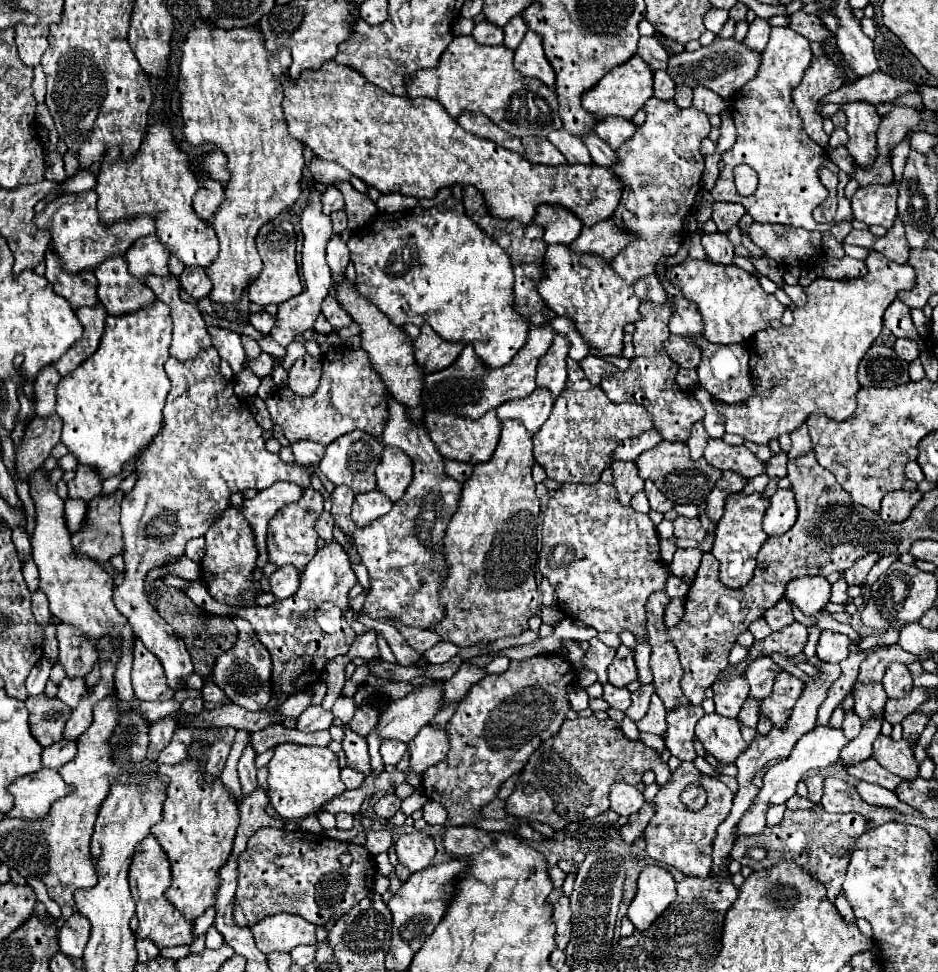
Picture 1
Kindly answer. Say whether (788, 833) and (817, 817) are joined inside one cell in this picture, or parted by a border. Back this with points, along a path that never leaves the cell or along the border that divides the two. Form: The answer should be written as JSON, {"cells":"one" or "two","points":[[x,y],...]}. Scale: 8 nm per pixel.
{"cells":"one","points":[[800,827]]}

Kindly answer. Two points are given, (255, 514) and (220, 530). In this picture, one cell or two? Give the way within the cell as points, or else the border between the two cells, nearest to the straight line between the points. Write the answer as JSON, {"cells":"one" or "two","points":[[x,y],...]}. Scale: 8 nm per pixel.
{"cells":"two","points":[[241,508],[245,519],[250,523],[255,534],[258,551],[256,569]]}

